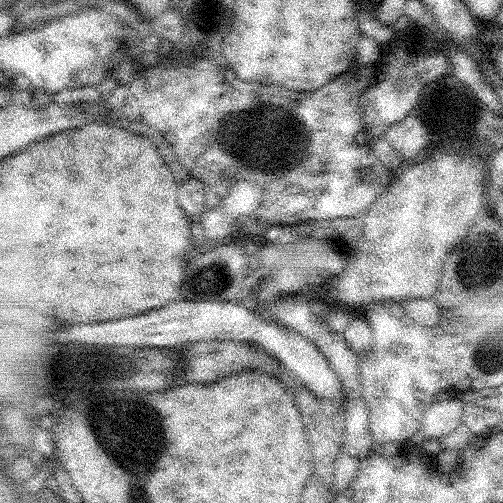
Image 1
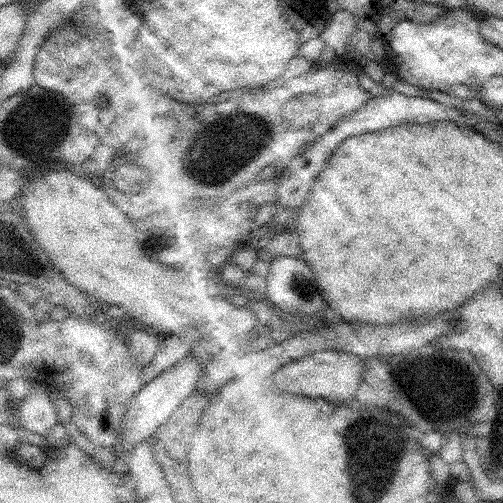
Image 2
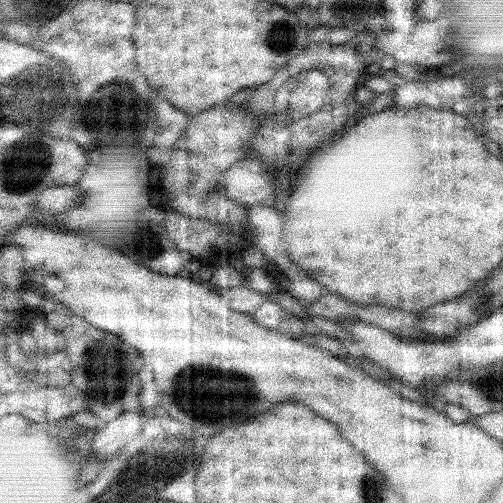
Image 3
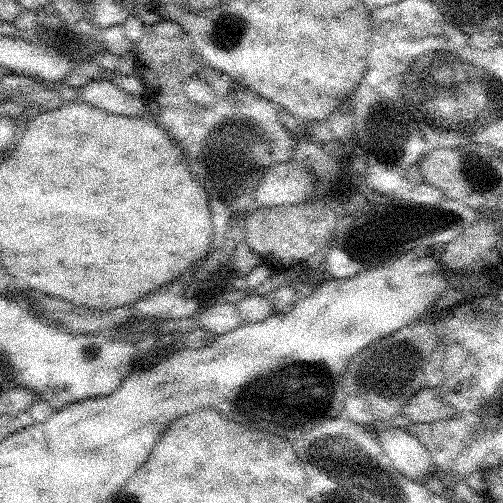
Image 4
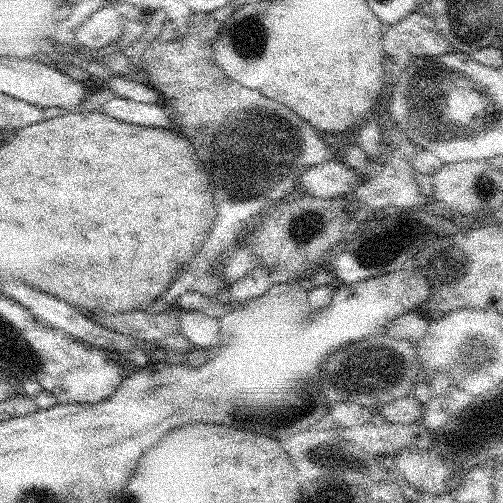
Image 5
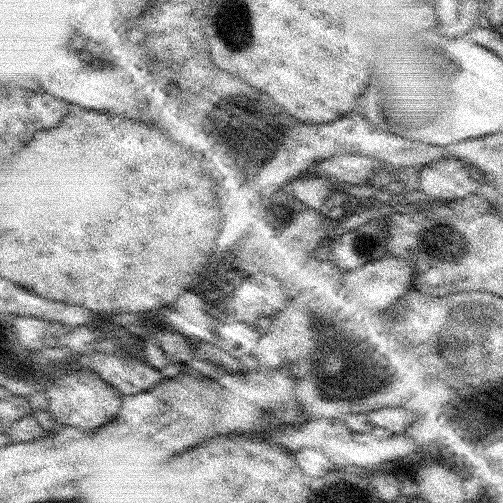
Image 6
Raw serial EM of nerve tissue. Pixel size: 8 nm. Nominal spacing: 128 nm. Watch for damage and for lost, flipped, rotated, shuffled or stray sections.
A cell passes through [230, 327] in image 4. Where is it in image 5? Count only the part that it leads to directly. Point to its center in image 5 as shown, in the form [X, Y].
[202, 332]

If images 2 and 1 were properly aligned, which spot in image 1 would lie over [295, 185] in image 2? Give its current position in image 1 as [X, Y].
[194, 193]

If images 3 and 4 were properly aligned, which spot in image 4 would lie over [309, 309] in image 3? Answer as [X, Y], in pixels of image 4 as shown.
[193, 309]

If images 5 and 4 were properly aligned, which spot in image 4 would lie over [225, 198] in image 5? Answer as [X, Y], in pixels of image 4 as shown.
[217, 204]

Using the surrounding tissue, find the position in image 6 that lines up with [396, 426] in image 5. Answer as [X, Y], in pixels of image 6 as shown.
[407, 433]

